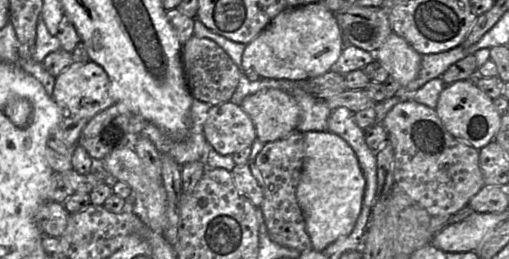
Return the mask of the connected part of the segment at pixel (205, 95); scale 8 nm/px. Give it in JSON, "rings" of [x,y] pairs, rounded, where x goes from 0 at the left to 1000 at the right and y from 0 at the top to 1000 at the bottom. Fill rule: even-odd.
{"rings":[[[379,135],[360,174],[356,228],[367,332],[381,382],[417,409],[452,394],[479,274],[426,166]]]}

